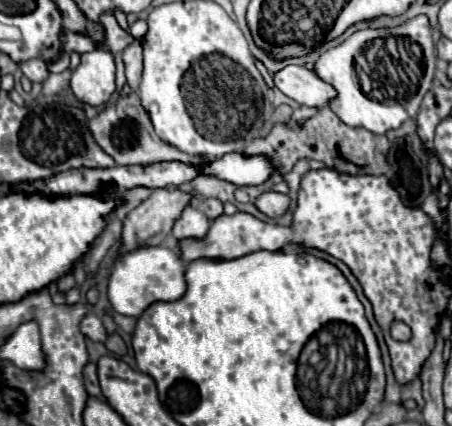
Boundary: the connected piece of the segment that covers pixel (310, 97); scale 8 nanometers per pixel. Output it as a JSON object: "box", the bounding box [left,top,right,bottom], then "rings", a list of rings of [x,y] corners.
{"box":[274,65,332,107],"rings":[[[286,65],[274,73],[274,85],[300,105],[326,107],[332,99],[332,87],[322,79],[316,79],[310,69],[300,65]]]}

